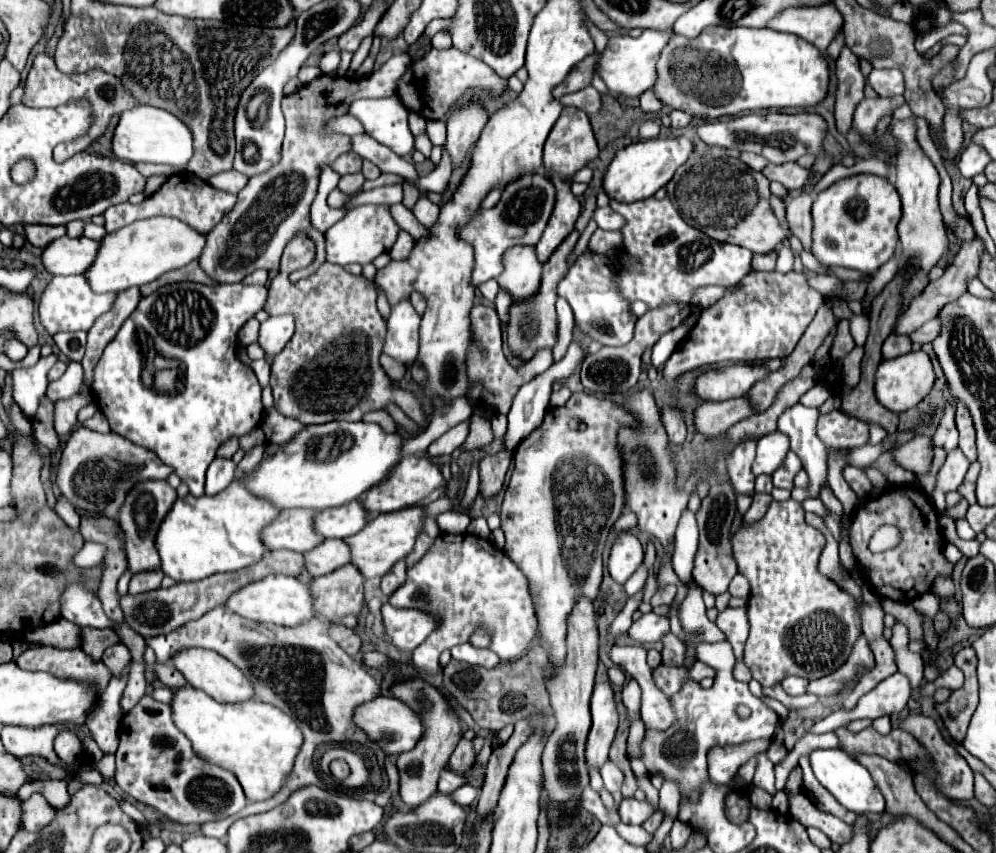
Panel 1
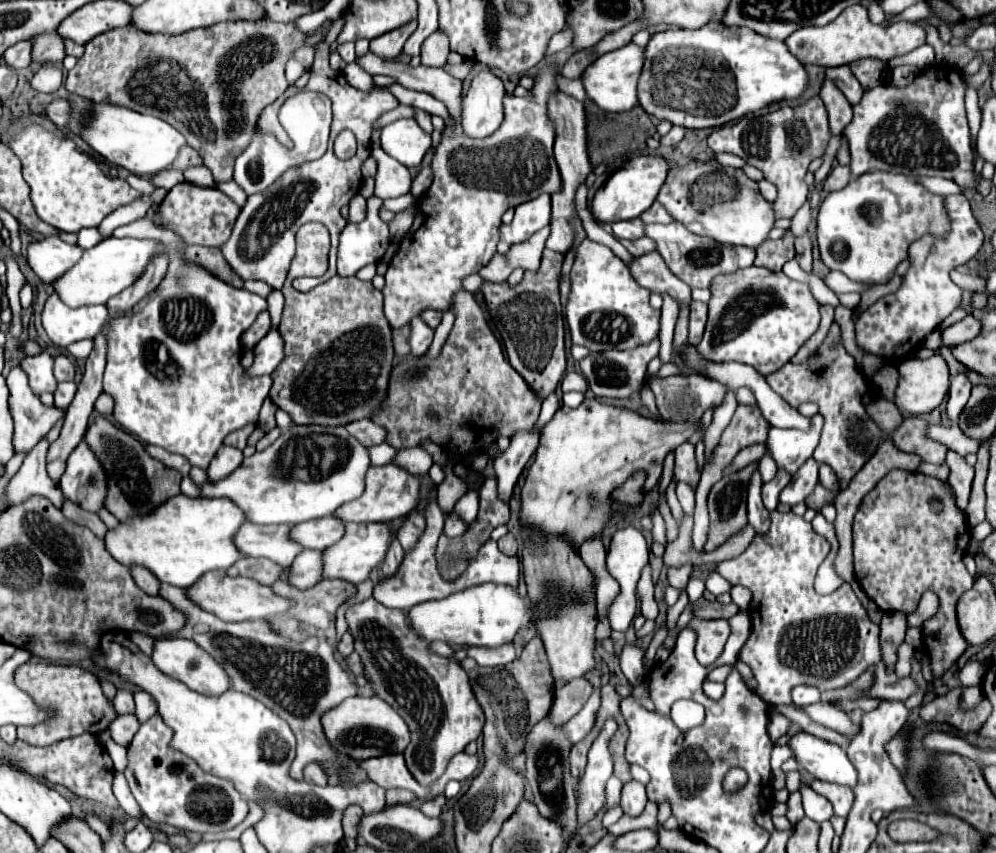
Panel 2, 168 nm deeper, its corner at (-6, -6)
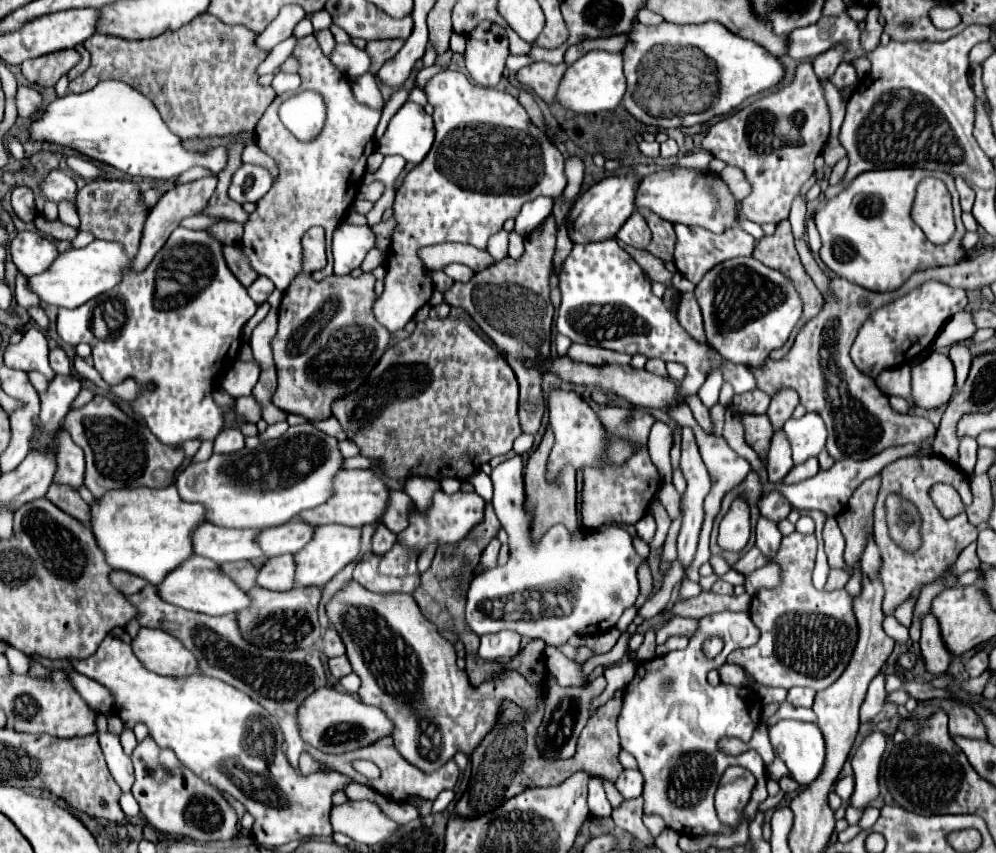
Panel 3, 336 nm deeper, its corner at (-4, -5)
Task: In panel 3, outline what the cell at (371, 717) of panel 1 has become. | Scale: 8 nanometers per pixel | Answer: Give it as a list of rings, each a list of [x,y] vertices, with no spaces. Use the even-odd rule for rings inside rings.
[[[332,687],[318,689],[312,697],[306,697],[304,705],[300,705],[296,723],[300,725],[300,737],[324,753],[346,753],[360,749],[392,733],[392,723],[378,707],[364,705],[360,699]]]

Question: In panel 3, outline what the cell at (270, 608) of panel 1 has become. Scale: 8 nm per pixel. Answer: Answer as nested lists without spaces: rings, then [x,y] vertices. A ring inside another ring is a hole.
[[[192,555],[184,565],[178,565],[164,581],[156,587],[156,593],[162,601],[168,601],[170,605],[184,607],[188,611],[198,611],[206,615],[226,615],[226,613],[238,613],[250,605],[250,599],[244,591],[240,591],[234,581],[220,571],[220,565],[212,559]]]

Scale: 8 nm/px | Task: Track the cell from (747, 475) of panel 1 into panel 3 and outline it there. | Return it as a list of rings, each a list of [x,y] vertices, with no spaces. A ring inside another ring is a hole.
[[[760,517],[756,525],[756,547],[764,551],[768,559],[772,559],[780,549],[780,541],[782,541],[782,533],[778,531],[778,525],[766,517]]]

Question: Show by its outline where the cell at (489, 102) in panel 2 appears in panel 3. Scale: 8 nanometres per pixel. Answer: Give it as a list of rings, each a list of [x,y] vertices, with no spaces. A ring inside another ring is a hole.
[[[480,21],[480,25],[468,33],[464,59],[468,73],[478,85],[496,87],[508,55],[510,51],[504,27],[492,21]]]

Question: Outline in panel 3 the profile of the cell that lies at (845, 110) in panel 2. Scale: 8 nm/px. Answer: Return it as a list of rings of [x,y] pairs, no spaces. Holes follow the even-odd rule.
[[[836,45],[836,49],[830,49],[828,53],[822,53],[820,57],[816,57],[812,65],[814,65],[818,79],[828,79],[836,71],[836,67],[844,61],[846,51],[848,49],[844,49],[844,45]]]

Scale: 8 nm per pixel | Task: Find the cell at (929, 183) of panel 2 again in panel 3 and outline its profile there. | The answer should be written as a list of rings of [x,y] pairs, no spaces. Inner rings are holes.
[[[956,177],[956,189],[958,189],[958,193],[960,193],[960,205],[962,205],[962,211],[970,211],[972,209],[972,205],[974,205],[974,193],[972,193],[972,189],[964,183],[964,179],[962,177]]]

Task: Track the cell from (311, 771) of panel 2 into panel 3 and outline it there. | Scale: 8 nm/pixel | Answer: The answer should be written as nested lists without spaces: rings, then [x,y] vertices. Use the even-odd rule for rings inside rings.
[[[384,737],[384,741],[376,741],[376,745],[368,745],[368,749],[356,749],[356,751],[348,751],[348,753],[342,753],[342,755],[326,755],[326,753],[320,753],[318,749],[312,749],[312,747],[308,747],[308,753],[310,753],[314,759],[326,763],[330,769],[334,769],[334,771],[338,771],[338,773],[344,773],[344,775],[348,775],[350,779],[372,787],[374,791],[378,791],[380,795],[384,795],[386,799],[396,801],[396,803],[402,803],[402,801],[406,801],[406,799],[410,799],[410,797],[420,797],[420,799],[434,801],[442,789],[454,789],[456,779],[458,779],[458,773],[460,773],[458,767],[456,767],[456,763],[454,763],[452,759],[450,759],[444,767],[436,769],[434,773],[424,773],[424,771],[416,769],[416,767],[410,765],[404,757],[400,757],[400,753],[394,749],[392,737]],[[354,759],[370,759],[370,761],[374,761],[374,763],[380,767],[380,771],[382,771],[380,779],[366,779],[364,775],[356,773],[356,771],[352,769],[352,765],[350,765]]]

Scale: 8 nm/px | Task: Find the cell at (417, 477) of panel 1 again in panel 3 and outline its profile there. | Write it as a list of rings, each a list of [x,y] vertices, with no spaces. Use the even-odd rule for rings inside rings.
[[[342,469],[340,473],[336,473],[334,495],[330,497],[330,501],[326,501],[324,505],[318,505],[316,509],[308,509],[300,513],[300,519],[312,527],[328,525],[328,523],[362,527],[366,523],[376,523],[384,513],[386,503],[388,503],[388,487],[378,473],[374,473],[372,469],[354,469],[354,471]]]

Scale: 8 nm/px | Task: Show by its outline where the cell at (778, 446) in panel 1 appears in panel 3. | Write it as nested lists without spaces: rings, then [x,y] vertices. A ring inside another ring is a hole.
[[[806,413],[800,419],[790,417],[784,423],[784,431],[790,439],[792,459],[796,465],[816,457],[826,445],[826,425],[818,413]]]

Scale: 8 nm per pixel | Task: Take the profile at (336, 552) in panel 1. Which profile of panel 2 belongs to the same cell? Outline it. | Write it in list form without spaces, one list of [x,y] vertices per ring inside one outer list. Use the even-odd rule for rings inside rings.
[[[302,550],[294,564],[290,566],[290,584],[306,590],[316,586],[322,580],[322,552],[320,550]]]

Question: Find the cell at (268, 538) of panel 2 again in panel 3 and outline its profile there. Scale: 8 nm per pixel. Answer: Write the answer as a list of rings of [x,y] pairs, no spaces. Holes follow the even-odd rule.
[[[204,523],[192,533],[192,549],[196,555],[208,557],[220,565],[240,559],[262,559],[264,555],[256,545],[258,533],[258,529],[226,529]]]

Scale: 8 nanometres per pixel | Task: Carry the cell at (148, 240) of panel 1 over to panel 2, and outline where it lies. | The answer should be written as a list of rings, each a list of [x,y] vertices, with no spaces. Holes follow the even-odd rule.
[[[110,236],[102,240],[98,246],[86,250],[82,260],[54,282],[54,290],[72,308],[82,304],[106,304],[108,298],[132,286],[146,272],[146,266],[152,262],[152,258],[158,254],[166,254],[166,256],[170,254],[168,246],[162,240]]]

